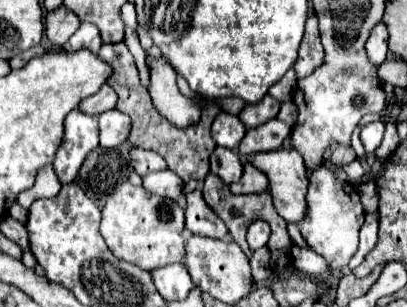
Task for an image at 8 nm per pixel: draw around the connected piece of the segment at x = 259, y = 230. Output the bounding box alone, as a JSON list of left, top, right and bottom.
[248,221,270,251]

